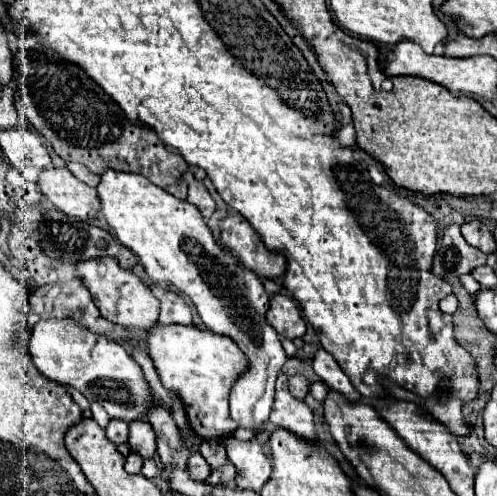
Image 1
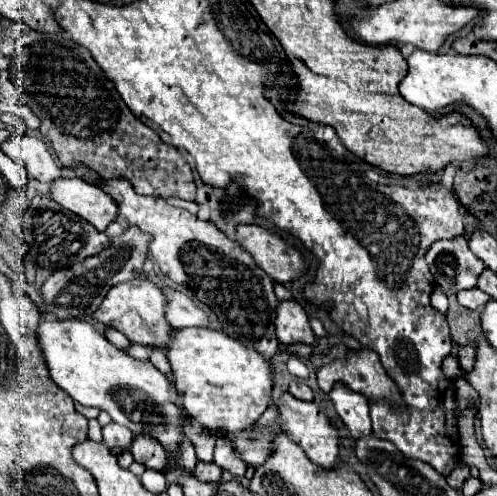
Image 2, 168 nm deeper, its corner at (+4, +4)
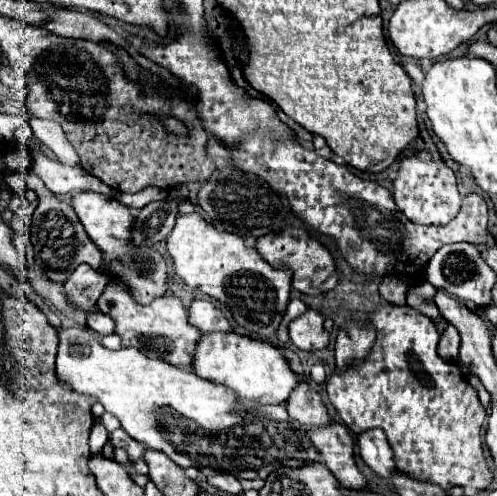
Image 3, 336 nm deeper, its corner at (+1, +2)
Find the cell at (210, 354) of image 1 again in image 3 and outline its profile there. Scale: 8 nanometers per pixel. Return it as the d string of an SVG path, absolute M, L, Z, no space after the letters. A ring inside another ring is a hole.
M236 332L204 334L198 342L192 368L202 378L232 388L238 394L238 400L246 406L282 404L298 384L298 376L292 372L286 356L274 344Z

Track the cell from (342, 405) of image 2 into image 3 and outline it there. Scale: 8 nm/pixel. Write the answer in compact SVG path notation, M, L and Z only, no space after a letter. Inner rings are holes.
M372 428L358 436L360 456L362 460L382 478L392 478L392 474L398 470L394 462L394 452L386 440L384 430Z

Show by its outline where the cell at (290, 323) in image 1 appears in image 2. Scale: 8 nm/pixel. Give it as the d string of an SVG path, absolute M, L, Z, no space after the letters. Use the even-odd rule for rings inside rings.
M283 300L277 304L277 318L275 318L275 332L281 344L313 344L315 334L309 326L309 318L303 306L295 300Z

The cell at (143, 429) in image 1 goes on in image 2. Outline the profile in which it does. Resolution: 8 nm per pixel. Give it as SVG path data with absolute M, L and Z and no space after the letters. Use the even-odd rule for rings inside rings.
M135 436L129 452L145 468L163 470L163 464L167 464L167 452L159 444L159 440L153 440L151 436Z

